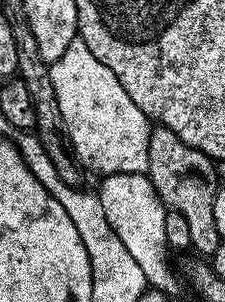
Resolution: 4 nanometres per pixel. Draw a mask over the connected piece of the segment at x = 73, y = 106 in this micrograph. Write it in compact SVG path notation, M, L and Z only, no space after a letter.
M81 37L74 38L68 45L68 49L64 49L64 54L57 61L49 64L49 68L52 86L56 91L64 124L67 126L67 137L73 147L72 154L81 166L87 172L99 171L98 175L102 177L112 174L149 172L152 167L150 145L152 123L138 108L136 101L132 101L132 97L128 97L128 93L124 89L124 85L120 85L116 73L112 73L112 69L108 69L108 65L104 65L104 61L96 61L96 57L92 57L92 49L88 49L88 45L84 45Z

